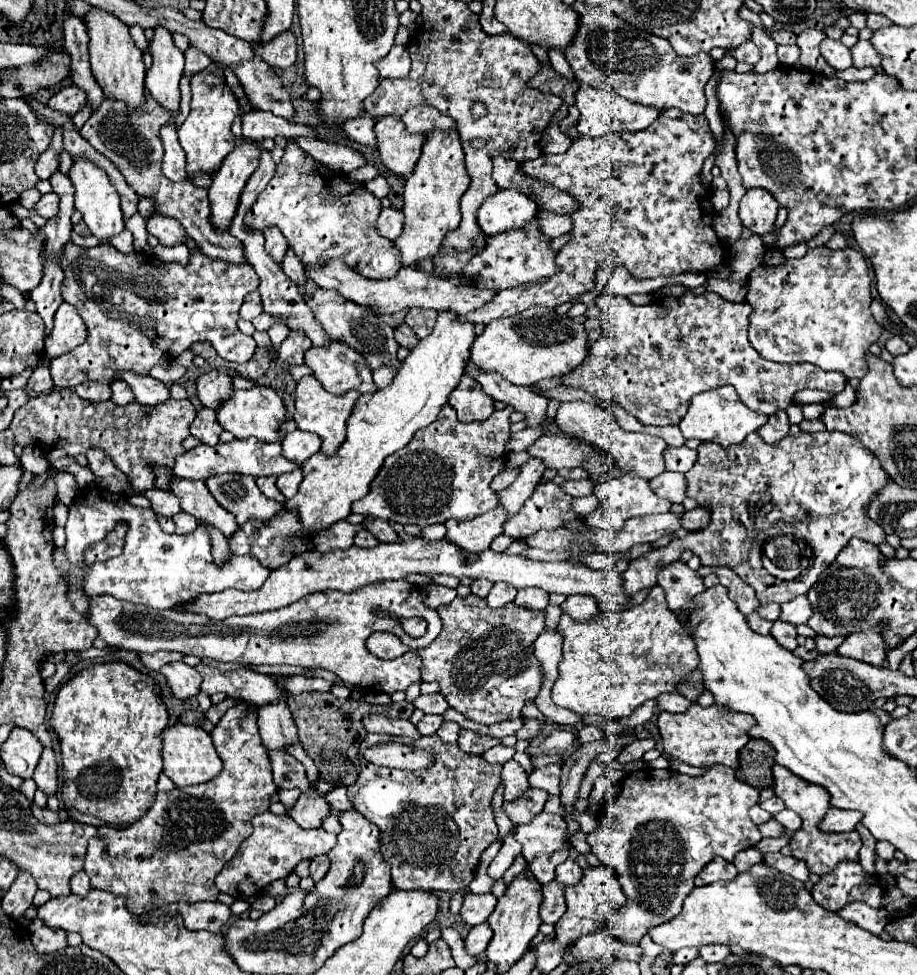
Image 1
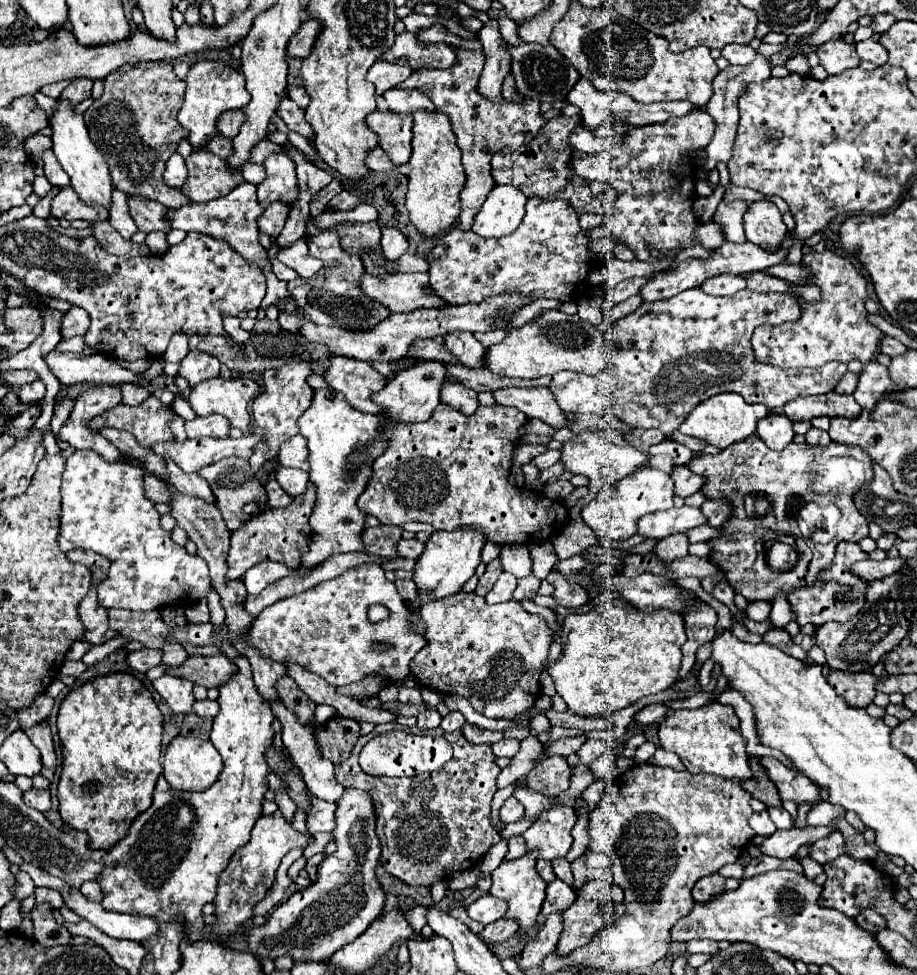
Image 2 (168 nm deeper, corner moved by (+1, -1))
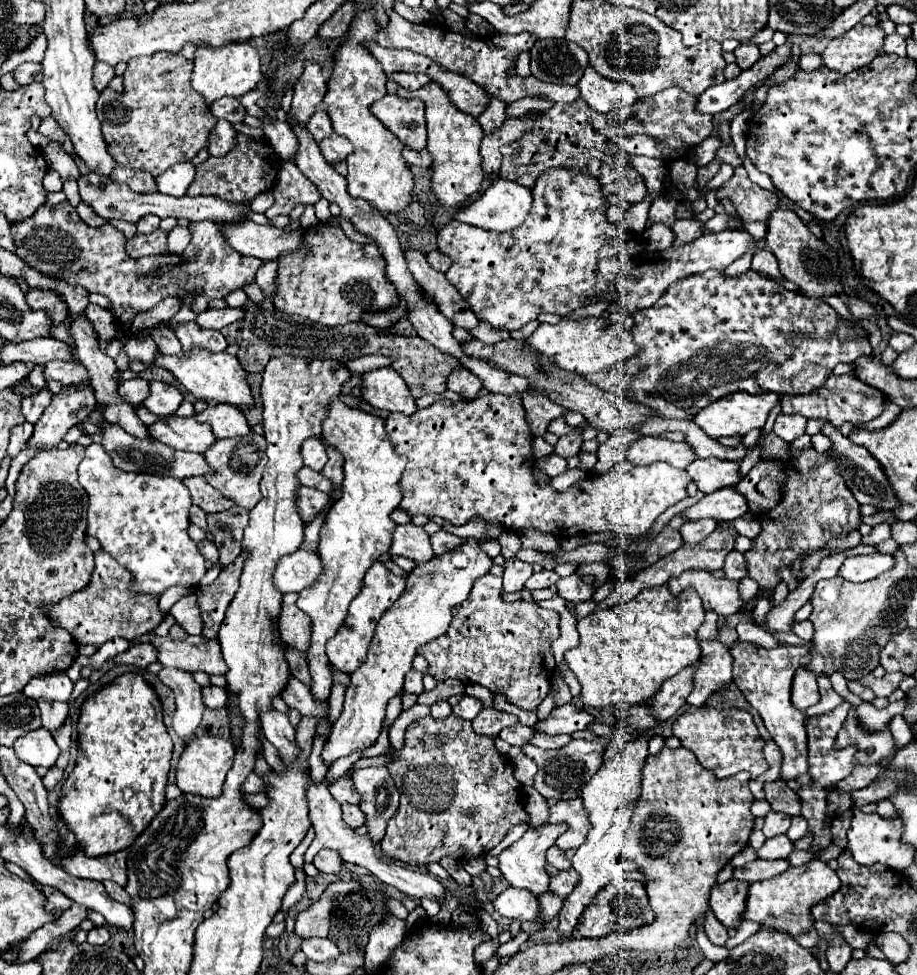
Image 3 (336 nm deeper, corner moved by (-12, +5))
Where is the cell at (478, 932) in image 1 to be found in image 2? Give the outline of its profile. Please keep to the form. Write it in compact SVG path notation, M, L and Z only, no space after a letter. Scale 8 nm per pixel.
M501 918L501 920L485 926L485 930L479 932L479 936L483 936L485 940L489 940L493 944L499 944L499 942L509 940L515 932L517 932L517 920L505 920L505 918Z

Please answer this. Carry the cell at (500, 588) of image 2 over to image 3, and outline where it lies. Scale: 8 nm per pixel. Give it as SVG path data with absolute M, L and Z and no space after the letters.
M518 558L506 560L504 564L504 592L520 592L526 580L532 576L532 566Z

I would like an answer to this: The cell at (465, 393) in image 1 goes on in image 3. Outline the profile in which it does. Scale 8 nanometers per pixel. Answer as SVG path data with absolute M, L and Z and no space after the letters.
M466 368L462 370L454 370L454 374L450 374L450 382L448 388L456 394L460 394L464 400L474 400L478 396L478 392L482 390L482 382Z

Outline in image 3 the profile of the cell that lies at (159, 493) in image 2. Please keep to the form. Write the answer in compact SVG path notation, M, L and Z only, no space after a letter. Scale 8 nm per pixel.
M188 476L182 482L190 490L192 502L200 506L204 512L222 512L234 506L234 502L230 502L228 498L222 498L222 494L218 494L218 490L214 490L204 476Z

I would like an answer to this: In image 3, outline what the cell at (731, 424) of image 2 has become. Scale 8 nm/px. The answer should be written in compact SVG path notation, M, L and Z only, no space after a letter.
M734 392L728 394L726 398L720 398L712 402L710 406L702 408L696 416L694 422L710 436L710 438L720 438L720 436L744 436L750 430L762 430L768 414L772 408L778 404L780 396L776 392L762 392L762 394L748 394L748 392Z

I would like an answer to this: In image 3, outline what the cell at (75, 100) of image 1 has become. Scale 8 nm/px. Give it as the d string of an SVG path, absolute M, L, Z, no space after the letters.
M104 62L94 64L94 86L96 86L98 92L102 92L112 78L114 78L114 68L112 66L106 66Z

